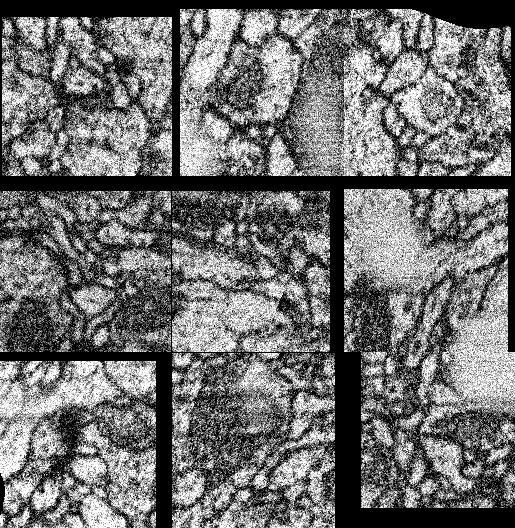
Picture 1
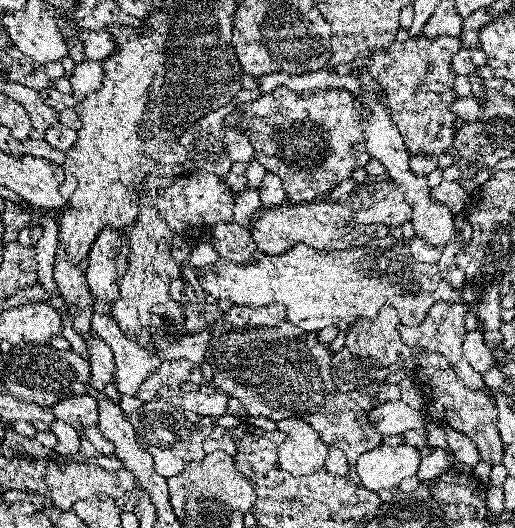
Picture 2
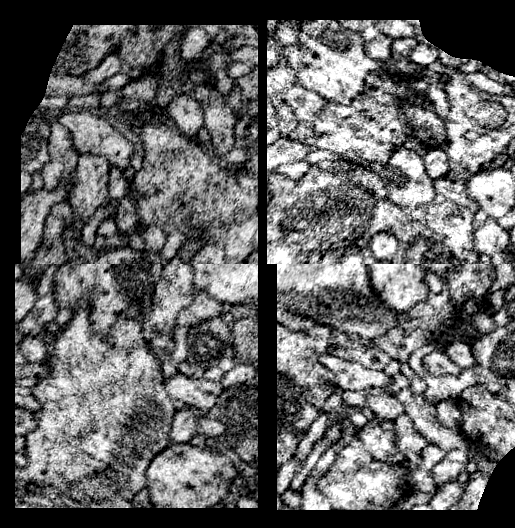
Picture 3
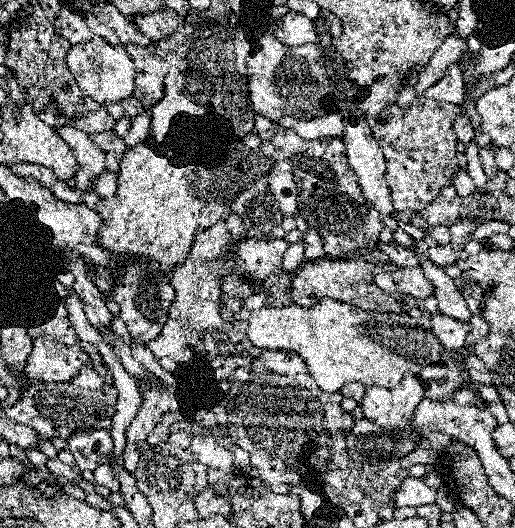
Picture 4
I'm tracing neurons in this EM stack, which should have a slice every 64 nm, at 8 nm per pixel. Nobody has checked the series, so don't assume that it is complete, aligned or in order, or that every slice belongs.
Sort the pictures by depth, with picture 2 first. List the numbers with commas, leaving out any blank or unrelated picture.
2, 4, 1, 3

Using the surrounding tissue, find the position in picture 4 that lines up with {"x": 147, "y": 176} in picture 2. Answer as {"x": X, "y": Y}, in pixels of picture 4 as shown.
{"x": 191, "y": 236}

